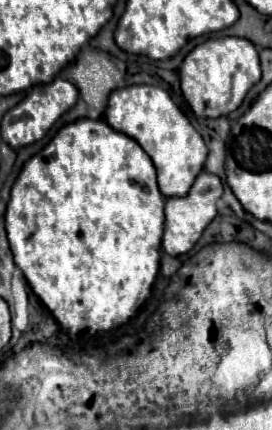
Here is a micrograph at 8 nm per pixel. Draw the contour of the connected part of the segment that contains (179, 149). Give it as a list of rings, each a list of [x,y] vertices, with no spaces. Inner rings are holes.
[[[131,85],[113,91],[105,111],[105,121],[111,129],[135,139],[151,157],[157,169],[157,185],[165,199],[189,193],[193,179],[203,171],[209,149],[165,89],[153,85]]]

